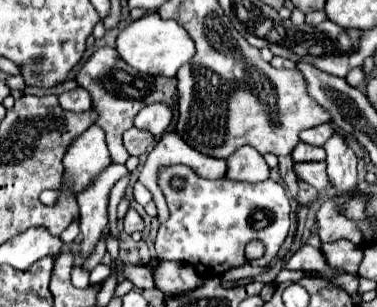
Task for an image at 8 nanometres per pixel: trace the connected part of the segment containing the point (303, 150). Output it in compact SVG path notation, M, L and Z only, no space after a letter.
M299 142L291 156L293 156L293 162L317 162L317 160L325 160L325 150Z

